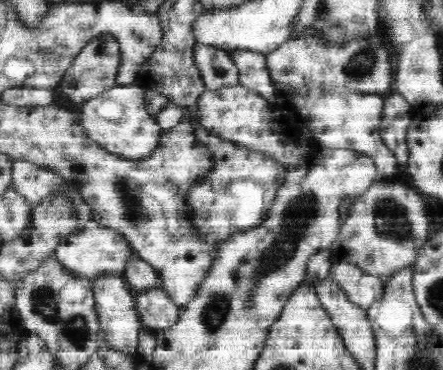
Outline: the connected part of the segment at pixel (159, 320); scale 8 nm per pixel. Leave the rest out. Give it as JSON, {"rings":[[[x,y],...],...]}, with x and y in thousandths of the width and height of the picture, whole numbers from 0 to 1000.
{"rings":[[[368,778],[309,792],[307,822],[323,884],[332,884],[343,897],[350,889],[391,881],[413,838]]]}

